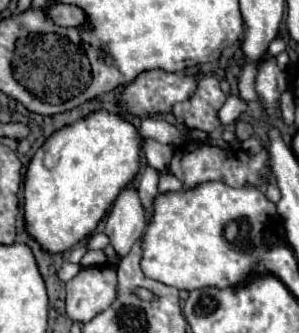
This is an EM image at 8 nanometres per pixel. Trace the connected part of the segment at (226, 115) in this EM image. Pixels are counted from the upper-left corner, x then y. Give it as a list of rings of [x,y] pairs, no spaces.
[[[230,95],[228,99],[226,99],[226,103],[224,103],[224,107],[220,109],[220,123],[222,125],[228,125],[228,123],[234,123],[236,119],[238,119],[238,115],[240,113],[244,113],[244,109],[246,109],[246,103],[238,97],[238,95]]]

